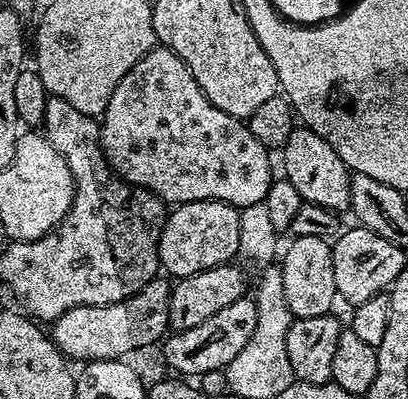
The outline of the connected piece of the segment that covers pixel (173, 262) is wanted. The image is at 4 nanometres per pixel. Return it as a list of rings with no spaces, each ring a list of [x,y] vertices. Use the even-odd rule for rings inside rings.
[[[202,200],[201,202],[189,202],[172,207],[167,214],[165,230],[161,230],[161,242],[159,243],[159,267],[168,277],[182,278],[201,274],[201,270],[216,268],[222,264],[232,263],[238,257],[237,230],[239,229],[240,209],[232,204],[217,202],[216,200]]]

